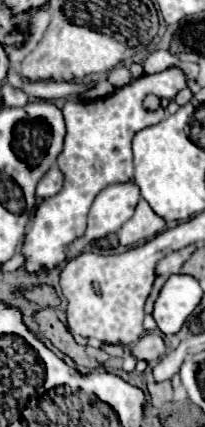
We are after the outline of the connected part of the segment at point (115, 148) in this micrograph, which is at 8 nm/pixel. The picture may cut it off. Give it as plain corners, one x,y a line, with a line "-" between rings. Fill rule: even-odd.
169,68
159,74
143,74
135,82
115,90
113,94
79,104
75,100
65,102
63,116
67,124
65,148
57,158
61,172
65,174
63,190
37,206
33,216
33,228
25,234
23,240
23,256
27,258
27,270
51,270
65,262
65,246
75,238
83,236
87,224
87,212
95,200
95,196
109,184
127,182
133,178
133,154
131,140
135,132
159,124
163,118
163,108
145,110
143,100
147,94
155,94
161,100
173,100
179,90
187,88
185,76
177,68

